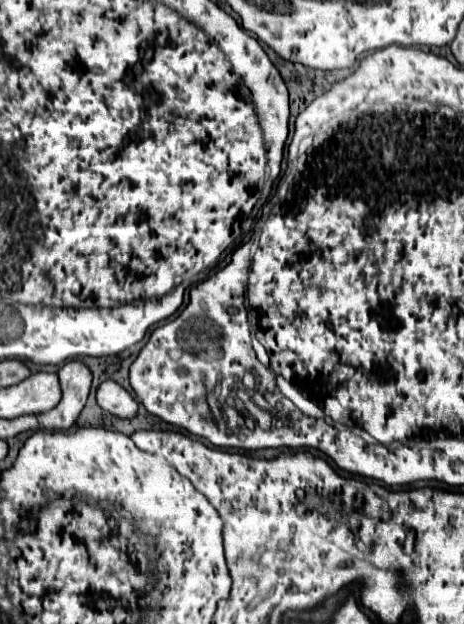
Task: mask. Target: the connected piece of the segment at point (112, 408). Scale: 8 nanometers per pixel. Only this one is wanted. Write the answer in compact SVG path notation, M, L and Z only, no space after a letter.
M106 380L98 386L96 398L98 398L98 406L116 418L132 420L138 414L138 402L120 384L112 380Z

